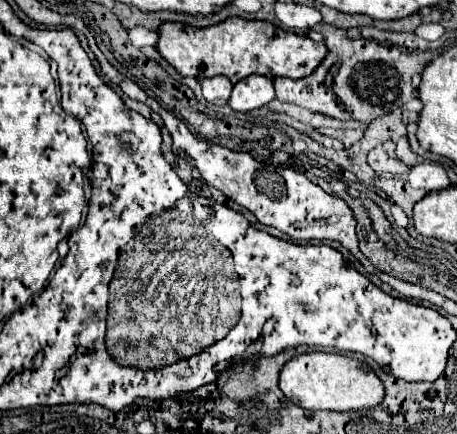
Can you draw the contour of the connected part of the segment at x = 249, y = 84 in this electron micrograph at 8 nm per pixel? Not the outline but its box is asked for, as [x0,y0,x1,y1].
[229,75,275,111]

